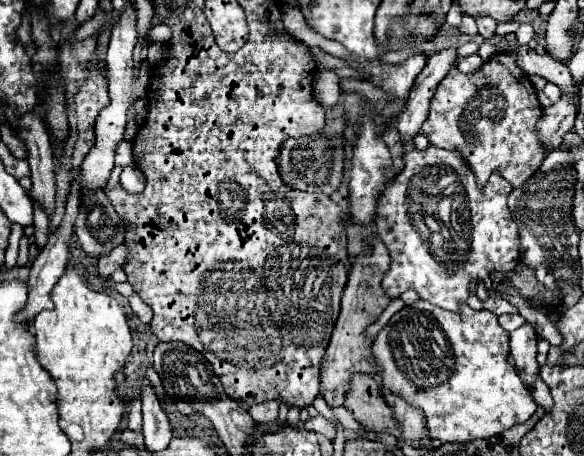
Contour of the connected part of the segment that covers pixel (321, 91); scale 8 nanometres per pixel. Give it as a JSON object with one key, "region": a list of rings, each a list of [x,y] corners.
{"region":[[[322,69],[314,81],[314,99],[324,109],[328,109],[338,103],[338,97],[340,97],[340,77],[330,69]]]}

